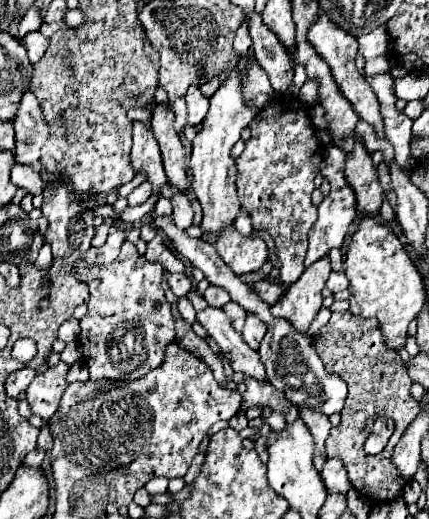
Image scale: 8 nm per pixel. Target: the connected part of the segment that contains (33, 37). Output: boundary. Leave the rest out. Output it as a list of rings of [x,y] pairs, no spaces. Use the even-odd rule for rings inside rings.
[[[40,31],[28,33],[28,35],[22,39],[22,43],[24,43],[26,51],[28,51],[30,63],[36,63],[36,61],[42,59],[42,55],[44,55],[44,51],[46,51],[46,47],[48,47],[48,41],[50,41],[50,39],[44,37]]]

